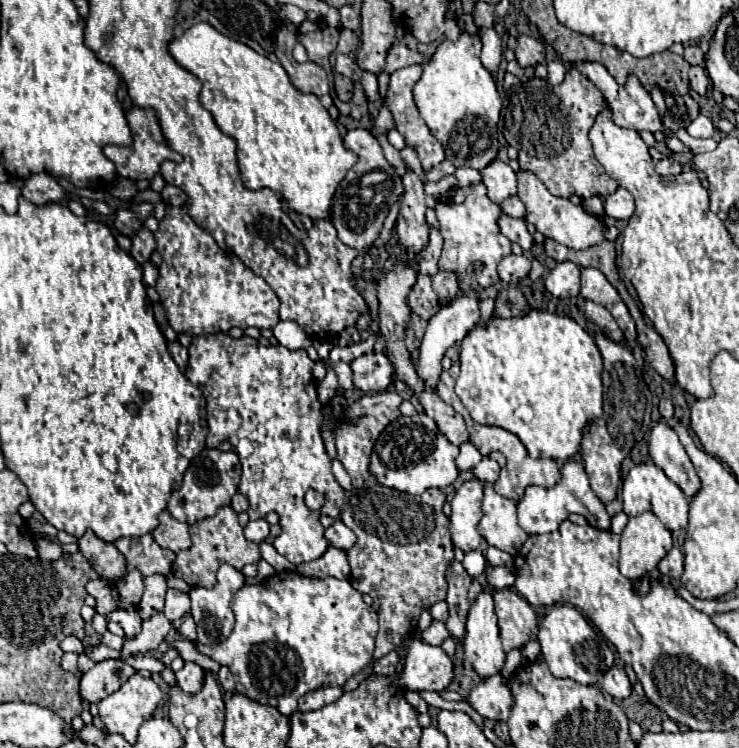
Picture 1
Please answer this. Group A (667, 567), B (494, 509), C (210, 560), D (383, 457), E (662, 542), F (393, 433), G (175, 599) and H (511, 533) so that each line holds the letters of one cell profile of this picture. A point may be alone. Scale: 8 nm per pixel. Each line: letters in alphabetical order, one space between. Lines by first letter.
A
B H
C
D F
E
G

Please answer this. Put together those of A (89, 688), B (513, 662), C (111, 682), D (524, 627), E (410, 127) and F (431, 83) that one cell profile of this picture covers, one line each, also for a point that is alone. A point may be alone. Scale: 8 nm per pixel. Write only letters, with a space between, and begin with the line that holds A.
A C
B
D
E
F

